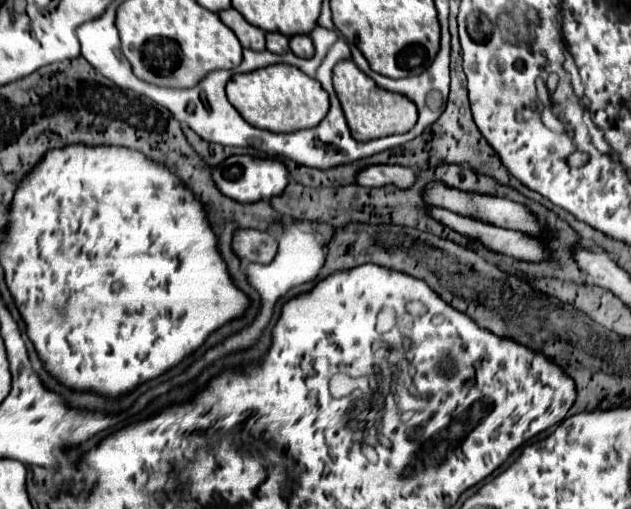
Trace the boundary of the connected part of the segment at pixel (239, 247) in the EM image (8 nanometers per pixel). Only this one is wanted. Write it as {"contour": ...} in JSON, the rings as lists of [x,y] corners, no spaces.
{"contour":[[[257,229],[235,231],[231,247],[239,259],[247,259],[251,263],[271,263],[277,253],[275,237]]]}

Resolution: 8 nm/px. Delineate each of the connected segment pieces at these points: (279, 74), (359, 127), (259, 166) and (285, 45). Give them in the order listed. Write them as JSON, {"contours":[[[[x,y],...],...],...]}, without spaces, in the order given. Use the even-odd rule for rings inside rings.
{"contours":[[[[269,65],[251,73],[235,73],[227,83],[227,99],[247,123],[275,133],[309,129],[329,111],[329,95],[321,83],[293,65]]],[[[345,59],[335,65],[333,85],[335,85],[337,97],[341,101],[351,135],[357,141],[371,141],[371,139],[387,137],[393,133],[405,133],[417,121],[417,107],[407,95],[381,89],[373,79],[363,75],[363,71],[351,59]]],[[[233,155],[221,161],[211,169],[211,179],[215,187],[229,199],[239,203],[253,203],[261,199],[269,199],[273,195],[279,195],[285,185],[289,183],[289,173],[281,161],[275,159],[257,159],[249,155]]],[[[267,33],[267,49],[271,53],[287,53],[289,51],[289,37],[283,33]]]]}

